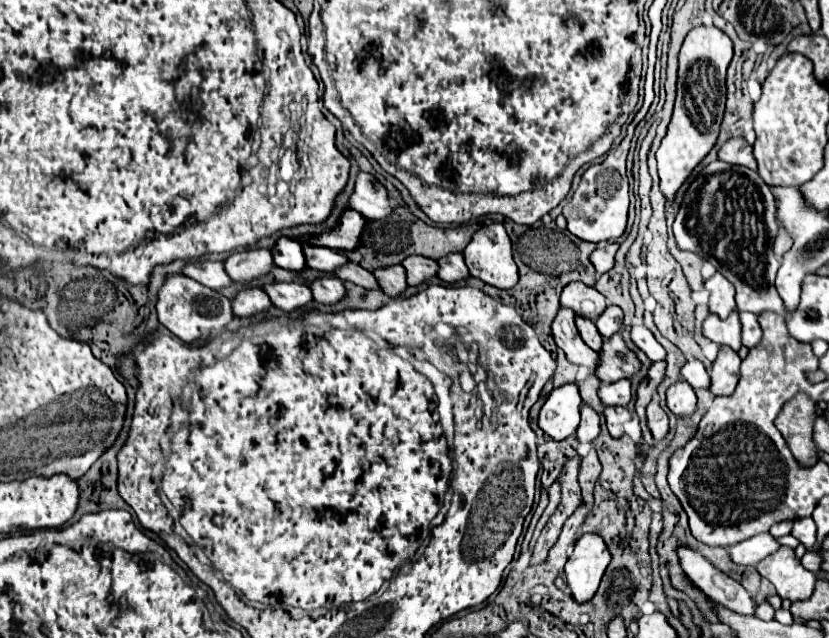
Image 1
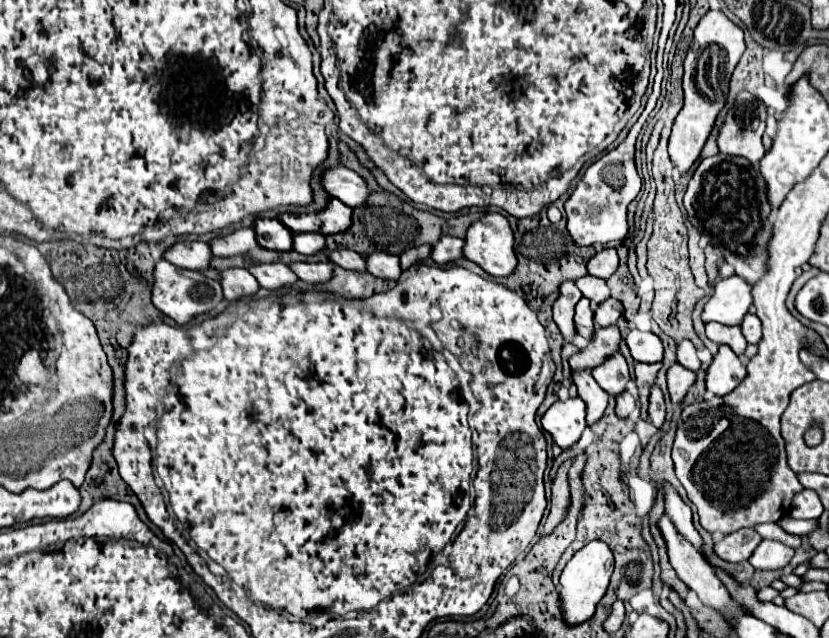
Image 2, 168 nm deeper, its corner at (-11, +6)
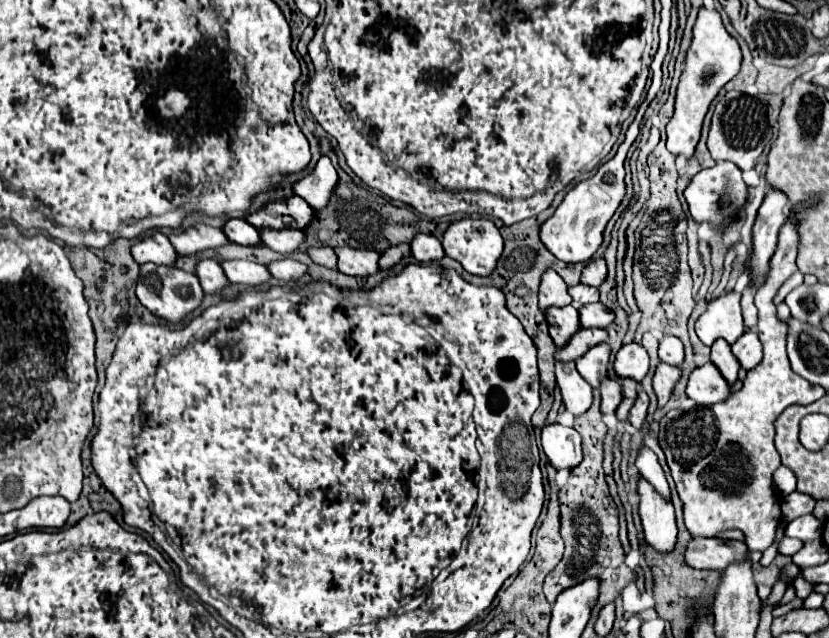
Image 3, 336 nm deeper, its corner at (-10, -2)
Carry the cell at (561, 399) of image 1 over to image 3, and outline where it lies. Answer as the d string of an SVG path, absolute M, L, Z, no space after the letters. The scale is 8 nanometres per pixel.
M544 424L542 428L542 448L550 464L560 468L574 468L582 460L582 440L574 428L562 424Z

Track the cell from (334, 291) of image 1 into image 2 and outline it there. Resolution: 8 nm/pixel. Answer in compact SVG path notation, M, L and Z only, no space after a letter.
M291 262L289 268L295 272L295 276L307 284L321 284L331 278L331 264L329 262Z

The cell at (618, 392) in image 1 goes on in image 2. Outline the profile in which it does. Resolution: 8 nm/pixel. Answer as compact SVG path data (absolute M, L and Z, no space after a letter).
M619 352L607 356L601 366L591 370L591 374L597 380L597 384L603 386L603 390L613 396L621 394L625 390L625 384L629 382L629 370L625 358Z

